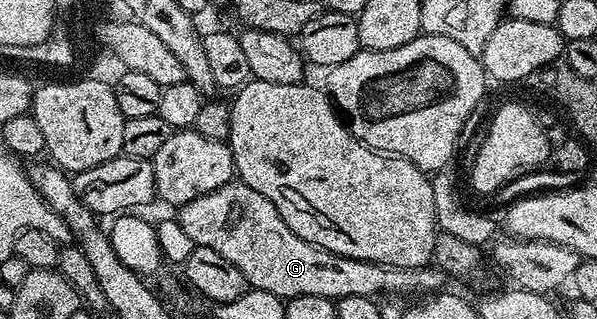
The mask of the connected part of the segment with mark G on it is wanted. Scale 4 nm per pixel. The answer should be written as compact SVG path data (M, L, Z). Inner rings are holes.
M232 182L193 198L193 202L178 209L177 219L182 230L196 246L217 250L221 258L233 262L237 270L247 279L248 285L256 292L268 292L284 301L301 294L317 294L332 301L349 294L361 294L379 298L382 292L407 294L427 292L435 294L448 282L449 276L436 266L425 268L386 268L384 264L370 264L333 254L316 244L305 242L277 214L277 206L257 194L248 184Z

